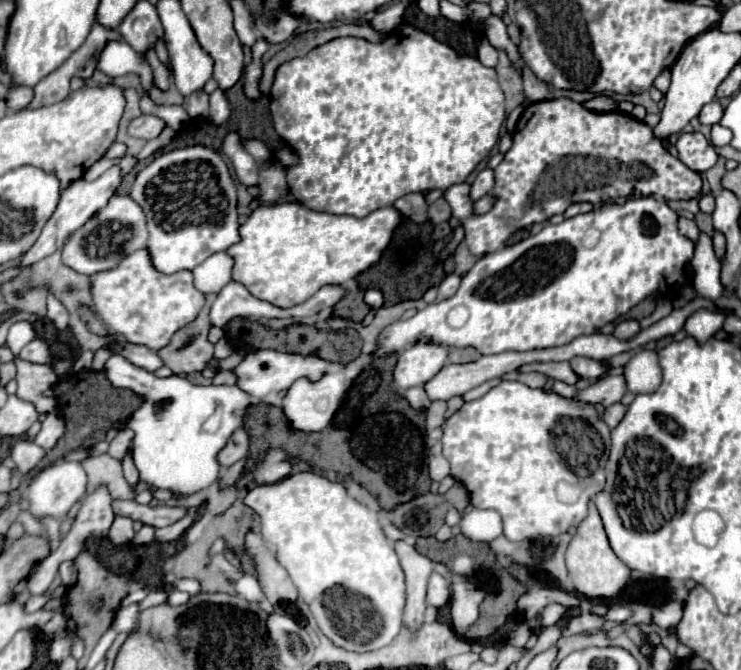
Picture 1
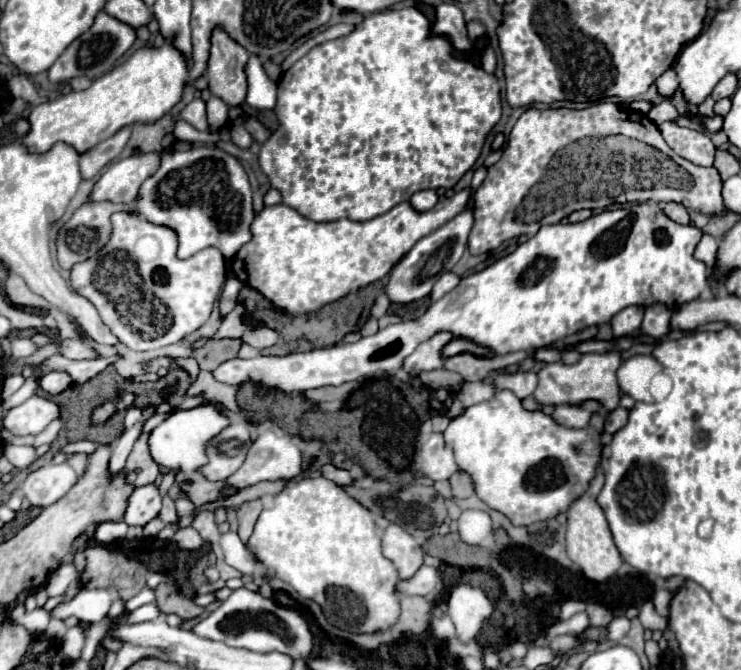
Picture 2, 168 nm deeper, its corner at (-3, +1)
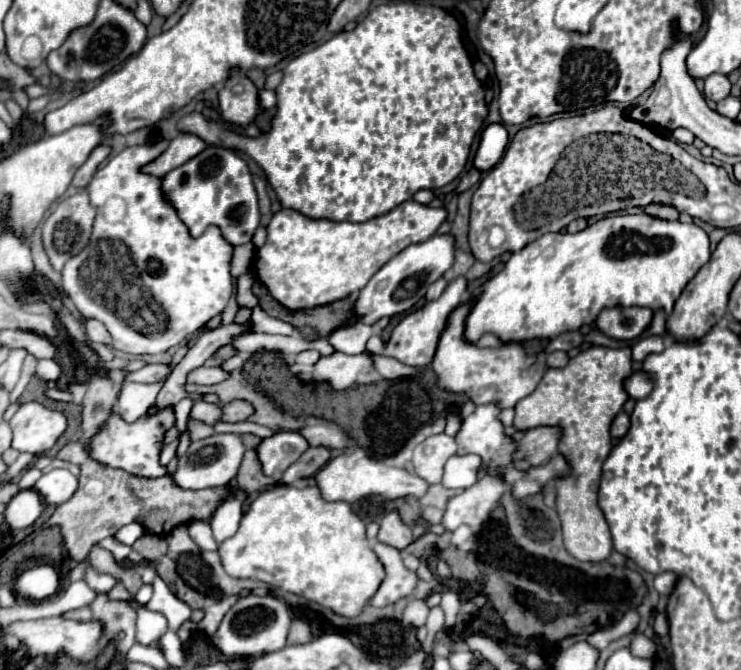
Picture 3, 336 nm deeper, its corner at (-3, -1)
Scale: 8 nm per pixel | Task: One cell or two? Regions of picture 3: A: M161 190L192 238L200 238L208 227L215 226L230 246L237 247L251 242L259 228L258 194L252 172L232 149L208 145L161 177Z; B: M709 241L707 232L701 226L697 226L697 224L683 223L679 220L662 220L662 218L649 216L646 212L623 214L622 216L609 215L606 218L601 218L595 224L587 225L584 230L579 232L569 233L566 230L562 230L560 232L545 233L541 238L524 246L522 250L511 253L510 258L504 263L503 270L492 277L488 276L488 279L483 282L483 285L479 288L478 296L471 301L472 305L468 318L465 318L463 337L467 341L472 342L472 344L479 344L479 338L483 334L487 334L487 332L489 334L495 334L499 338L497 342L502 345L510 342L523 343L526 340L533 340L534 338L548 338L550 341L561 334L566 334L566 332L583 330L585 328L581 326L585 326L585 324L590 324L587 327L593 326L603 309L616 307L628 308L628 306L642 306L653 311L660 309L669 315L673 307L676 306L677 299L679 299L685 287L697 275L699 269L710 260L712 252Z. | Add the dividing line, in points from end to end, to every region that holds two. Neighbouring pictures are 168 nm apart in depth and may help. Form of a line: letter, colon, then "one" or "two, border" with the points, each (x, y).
A: one
B: one

